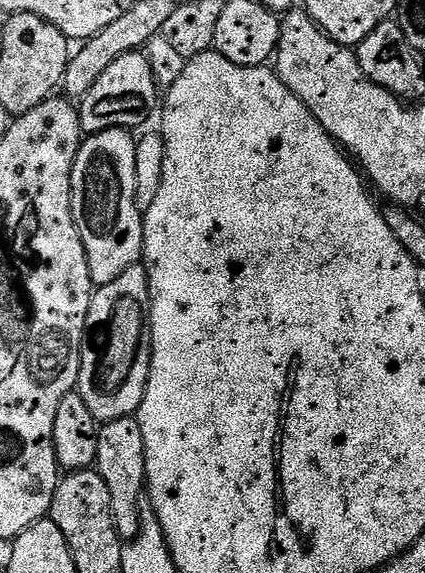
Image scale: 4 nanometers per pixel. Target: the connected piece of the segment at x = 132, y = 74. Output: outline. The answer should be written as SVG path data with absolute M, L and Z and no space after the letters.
M129 51L124 57L116 57L104 73L100 73L100 81L88 89L88 93L80 101L82 130L86 133L107 131L117 127L135 129L150 114L155 114L160 103L160 86L153 75L147 56L142 51Z

